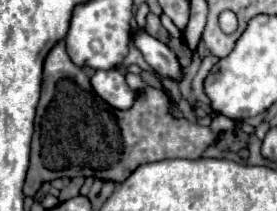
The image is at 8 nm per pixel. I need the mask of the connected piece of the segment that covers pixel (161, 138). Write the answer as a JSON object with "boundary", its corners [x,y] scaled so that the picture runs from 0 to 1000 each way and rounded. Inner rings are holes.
{"boundary":[[[209,194],[159,289],[152,450],[123,573],[108,801],[87,924],[116,924],[152,867],[217,839],[339,839],[440,867],[484,801],[520,773],[585,754],[715,754],[794,621],[845,611],[838,564],[787,555],[758,602],[635,564],[614,545],[614,460],[592,422],[520,412],[484,498],[455,526],[412,517],[332,431],[325,374],[267,308],[238,251],[231,194]]]}

